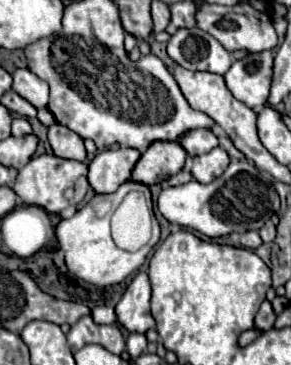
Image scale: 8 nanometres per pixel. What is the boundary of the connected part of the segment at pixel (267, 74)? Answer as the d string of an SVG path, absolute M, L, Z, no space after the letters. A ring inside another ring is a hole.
M253 53L247 59L235 61L231 69L225 73L227 89L235 99L243 101L247 107L261 107L267 103L269 87L271 87L271 67L273 53ZM249 61L249 65L247 65Z

